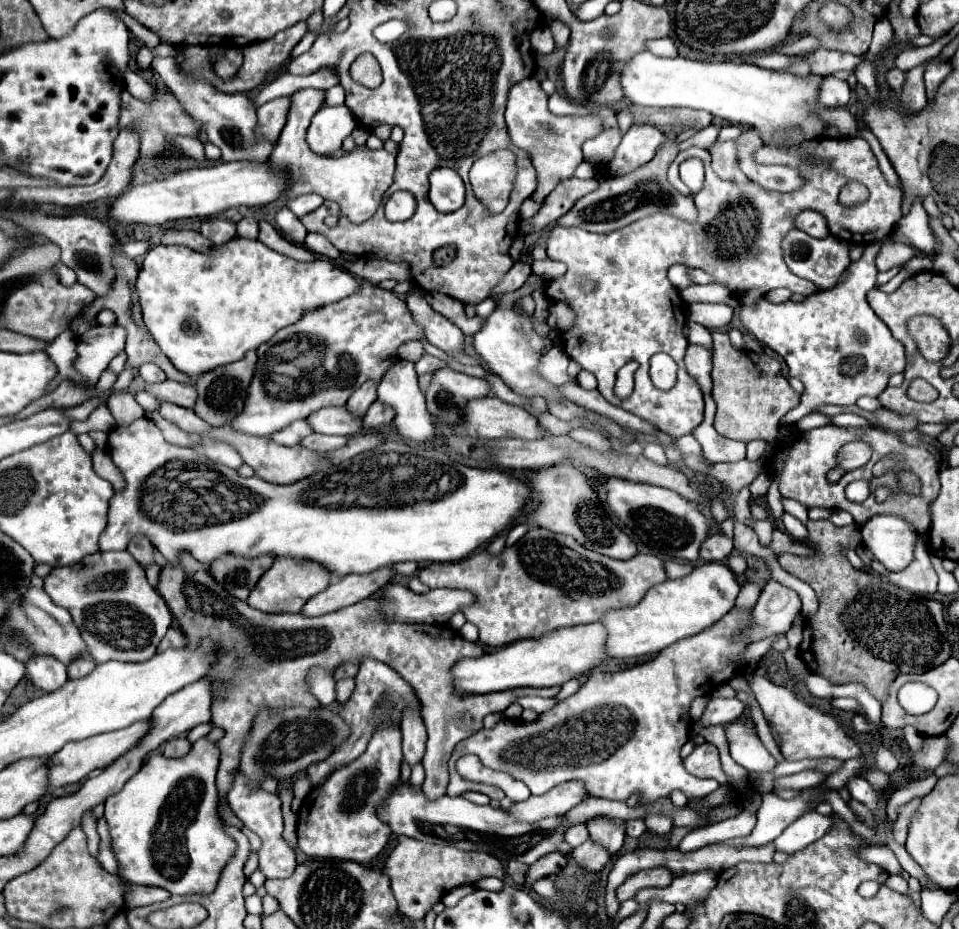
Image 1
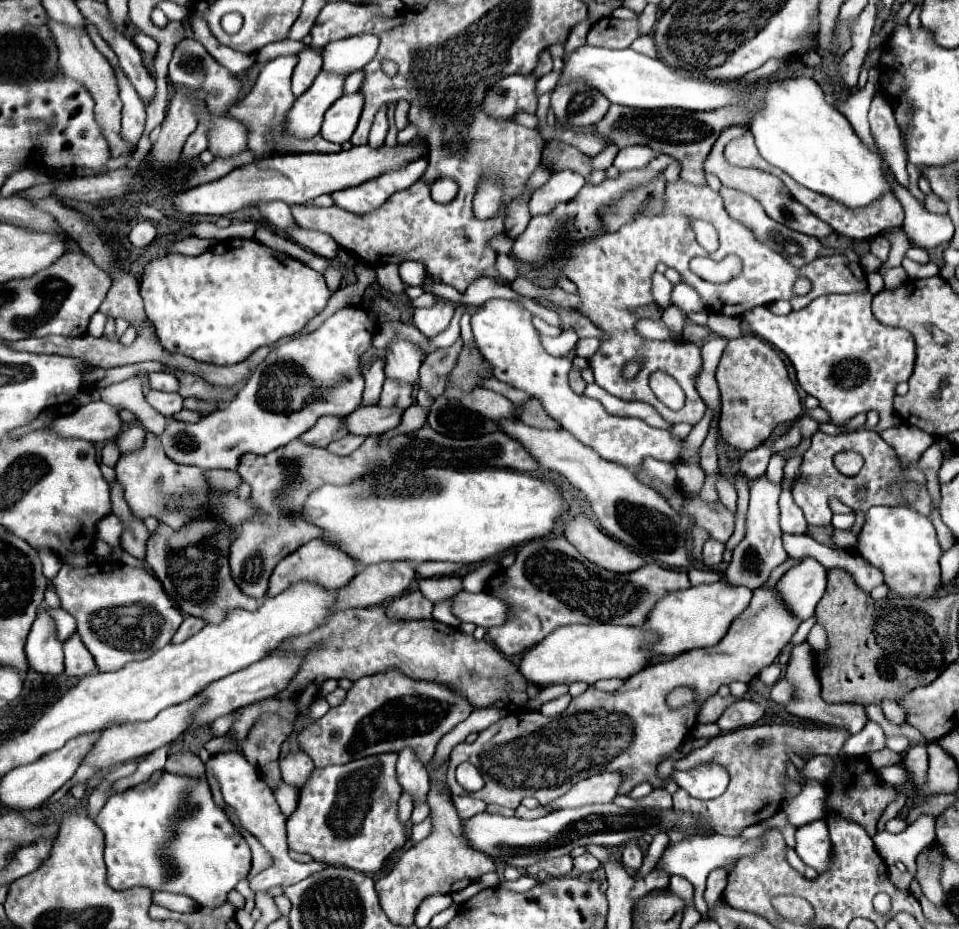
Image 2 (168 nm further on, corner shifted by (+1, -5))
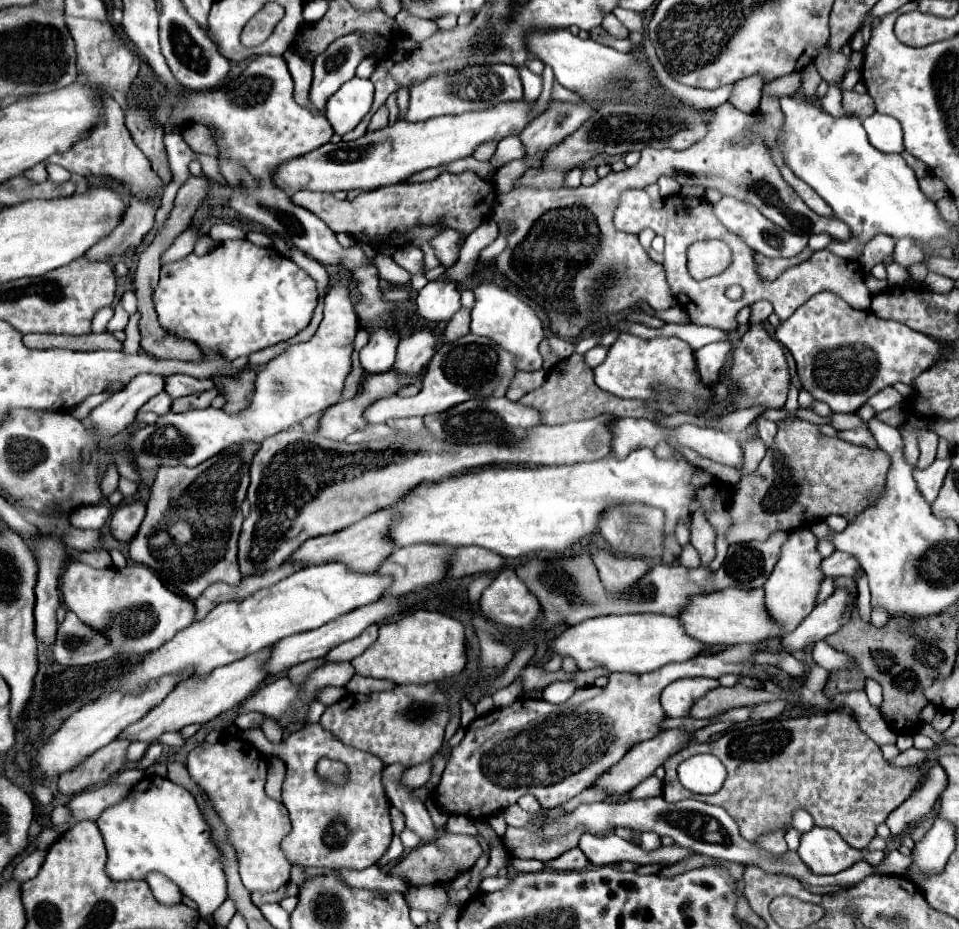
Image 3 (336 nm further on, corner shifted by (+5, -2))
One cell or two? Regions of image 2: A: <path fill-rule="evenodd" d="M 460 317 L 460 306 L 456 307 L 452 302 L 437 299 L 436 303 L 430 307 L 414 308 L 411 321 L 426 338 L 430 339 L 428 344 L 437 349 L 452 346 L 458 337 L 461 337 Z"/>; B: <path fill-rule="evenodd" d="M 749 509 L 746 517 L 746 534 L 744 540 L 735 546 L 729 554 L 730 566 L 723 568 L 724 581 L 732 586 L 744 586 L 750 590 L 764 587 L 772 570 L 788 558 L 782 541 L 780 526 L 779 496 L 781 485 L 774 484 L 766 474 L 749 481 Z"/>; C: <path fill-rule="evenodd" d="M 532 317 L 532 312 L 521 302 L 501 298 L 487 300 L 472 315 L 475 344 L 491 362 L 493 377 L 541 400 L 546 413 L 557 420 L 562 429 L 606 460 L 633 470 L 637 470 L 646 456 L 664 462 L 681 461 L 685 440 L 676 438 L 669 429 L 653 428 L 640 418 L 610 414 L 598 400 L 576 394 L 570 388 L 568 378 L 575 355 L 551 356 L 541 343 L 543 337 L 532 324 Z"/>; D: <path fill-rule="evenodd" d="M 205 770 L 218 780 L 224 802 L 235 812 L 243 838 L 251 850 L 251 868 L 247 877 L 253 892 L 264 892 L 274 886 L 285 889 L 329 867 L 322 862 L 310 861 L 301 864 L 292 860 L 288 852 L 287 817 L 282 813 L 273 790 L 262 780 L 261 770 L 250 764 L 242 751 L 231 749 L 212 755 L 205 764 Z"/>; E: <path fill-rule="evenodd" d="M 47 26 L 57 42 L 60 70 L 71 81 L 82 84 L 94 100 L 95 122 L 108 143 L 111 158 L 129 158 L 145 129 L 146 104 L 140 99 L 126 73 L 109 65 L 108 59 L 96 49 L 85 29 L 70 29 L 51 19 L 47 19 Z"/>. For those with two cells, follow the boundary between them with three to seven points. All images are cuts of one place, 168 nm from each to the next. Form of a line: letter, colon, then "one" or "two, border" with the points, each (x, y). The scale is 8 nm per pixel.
A: two, border (457, 307), (447, 327), (430, 339)
B: one
C: one
D: two, border (242, 831), (247, 831), (253, 835), (271, 858), (268, 866), (248, 877)
E: two, border (115, 69), (115, 80), (122, 103), (120, 110), (120, 134), (133, 146)

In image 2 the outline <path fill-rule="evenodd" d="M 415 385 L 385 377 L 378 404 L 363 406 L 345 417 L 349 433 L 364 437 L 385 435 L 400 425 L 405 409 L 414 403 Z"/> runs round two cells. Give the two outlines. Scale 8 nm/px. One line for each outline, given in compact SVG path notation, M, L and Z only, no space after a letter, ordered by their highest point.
M385 377L378 404L380 406L399 406L408 409L414 403L415 385L394 381Z
M379 404L363 406L345 417L345 426L349 433L364 437L374 434L385 435L400 425L405 407L380 406Z

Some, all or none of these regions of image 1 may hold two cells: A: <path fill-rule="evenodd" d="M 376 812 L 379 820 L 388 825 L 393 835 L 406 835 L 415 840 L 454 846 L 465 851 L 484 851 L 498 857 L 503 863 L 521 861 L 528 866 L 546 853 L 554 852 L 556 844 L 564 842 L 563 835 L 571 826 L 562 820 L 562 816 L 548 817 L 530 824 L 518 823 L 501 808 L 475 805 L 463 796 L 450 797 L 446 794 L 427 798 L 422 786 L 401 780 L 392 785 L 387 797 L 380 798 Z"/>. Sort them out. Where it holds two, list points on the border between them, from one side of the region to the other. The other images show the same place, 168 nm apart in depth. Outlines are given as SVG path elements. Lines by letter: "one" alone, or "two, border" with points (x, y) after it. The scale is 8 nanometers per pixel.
A: one

